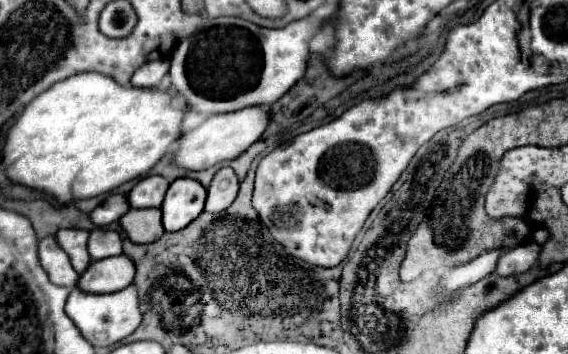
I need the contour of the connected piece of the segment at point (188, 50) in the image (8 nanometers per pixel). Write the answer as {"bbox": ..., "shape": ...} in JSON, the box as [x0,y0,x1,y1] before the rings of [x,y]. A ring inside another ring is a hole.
{"bbox":[171,16,323,112],"shape":[[[307,16],[285,28],[261,28],[243,18],[215,18],[181,40],[171,60],[175,90],[197,112],[233,112],[245,106],[277,102],[305,76],[311,56],[309,42],[323,28],[323,20]]]}

